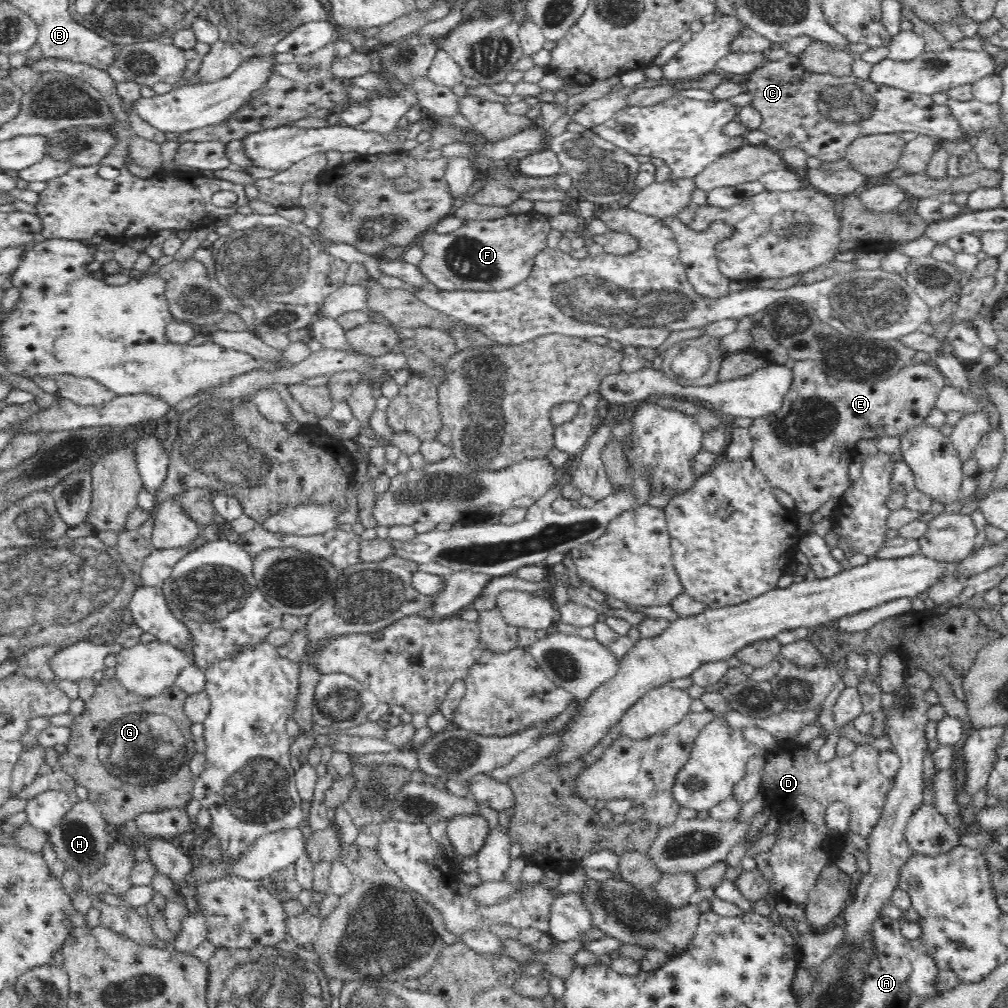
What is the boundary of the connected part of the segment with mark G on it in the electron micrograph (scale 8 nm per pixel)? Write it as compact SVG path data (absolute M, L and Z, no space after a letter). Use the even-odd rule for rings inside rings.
M108 677L100 683L96 682L95 687L92 698L85 703L84 711L69 727L70 743L66 751L59 754L60 768L88 790L89 800L97 805L108 823L134 823L136 816L168 808L184 810L193 801L194 776L189 762L196 753L192 723L184 715L184 702L188 696L173 685L158 696L140 698L124 688L116 678Z

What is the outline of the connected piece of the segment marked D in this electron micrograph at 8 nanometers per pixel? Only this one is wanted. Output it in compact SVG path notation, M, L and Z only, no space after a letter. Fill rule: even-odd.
M794 738L788 740L779 740L769 749L757 749L753 756L762 753L764 766L760 768L760 792L766 798L766 805L776 814L778 826L772 832L776 836L776 842L772 844L770 850L758 853L755 856L757 869L767 880L769 888L776 892L776 902L796 902L804 906L807 896L816 884L820 873L829 865L834 865L835 859L844 852L844 842L846 834L842 834L836 829L828 828L826 823L826 809L834 802L840 801L846 804L850 810L850 823L846 832L860 834L865 839L882 816L885 809L887 797L892 791L894 780L886 778L879 769L878 749L874 748L868 742L862 742L855 746L855 749L844 756L835 755L830 760L822 761L820 759L819 749L814 744L796 743Z

